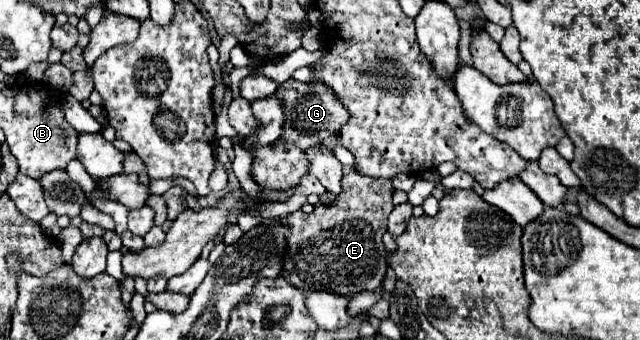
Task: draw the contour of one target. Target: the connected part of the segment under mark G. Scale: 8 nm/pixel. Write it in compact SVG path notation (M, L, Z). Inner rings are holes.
M287 79L285 83L279 85L275 95L281 97L281 101L285 105L285 117L287 117L281 139L297 141L297 145L301 145L301 149L309 149L315 143L329 143L331 139L335 139L341 125L349 119L349 113L345 113L343 105L323 87L325 85L313 87L313 85L295 81L295 79Z

